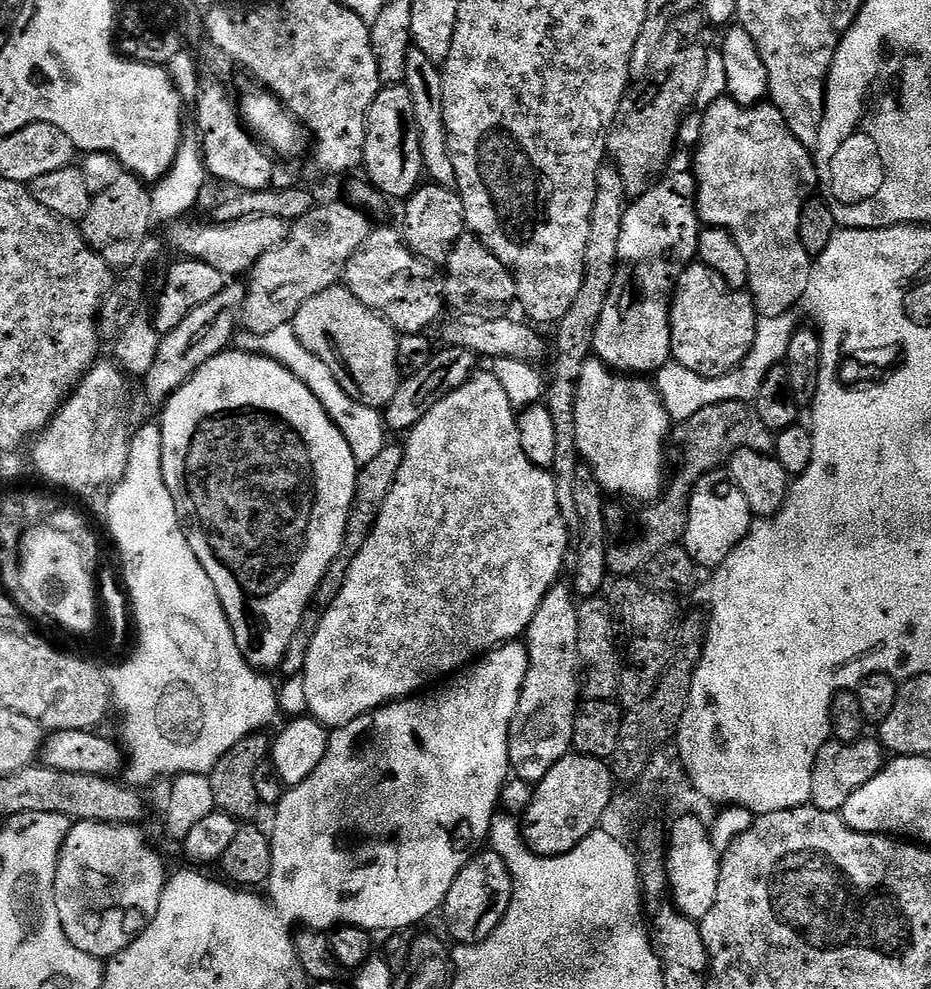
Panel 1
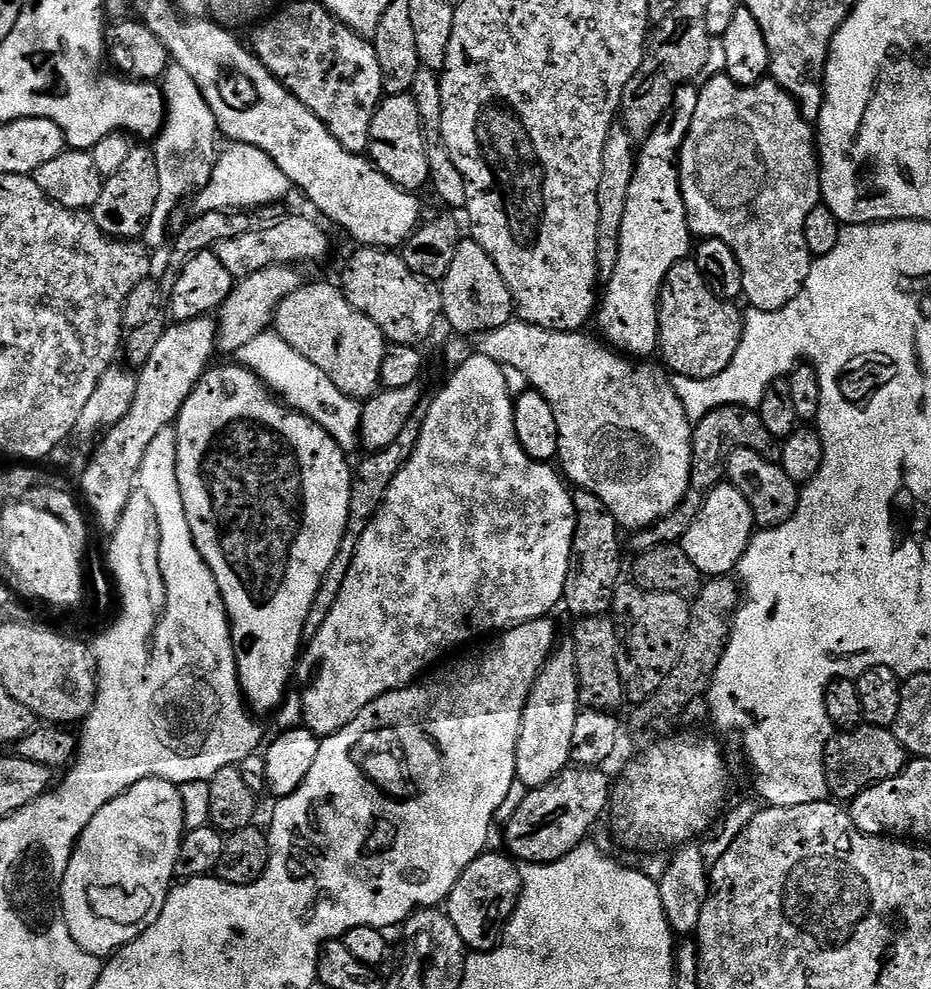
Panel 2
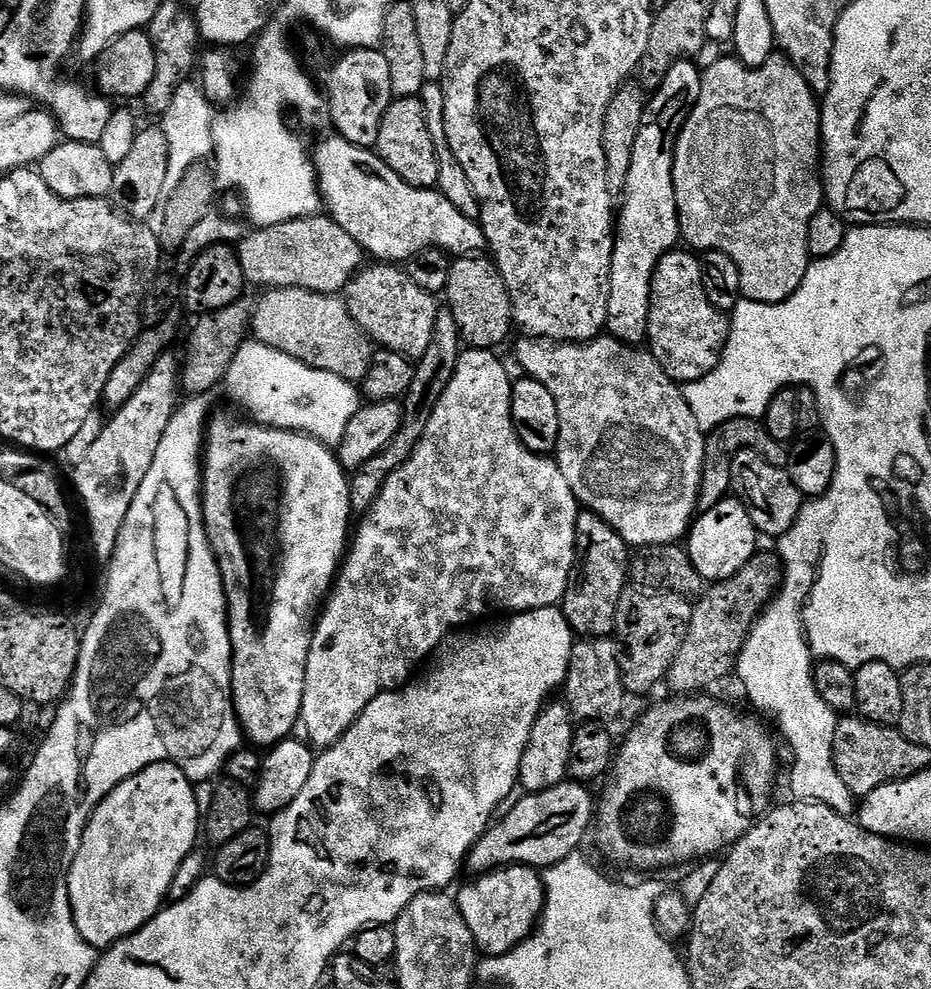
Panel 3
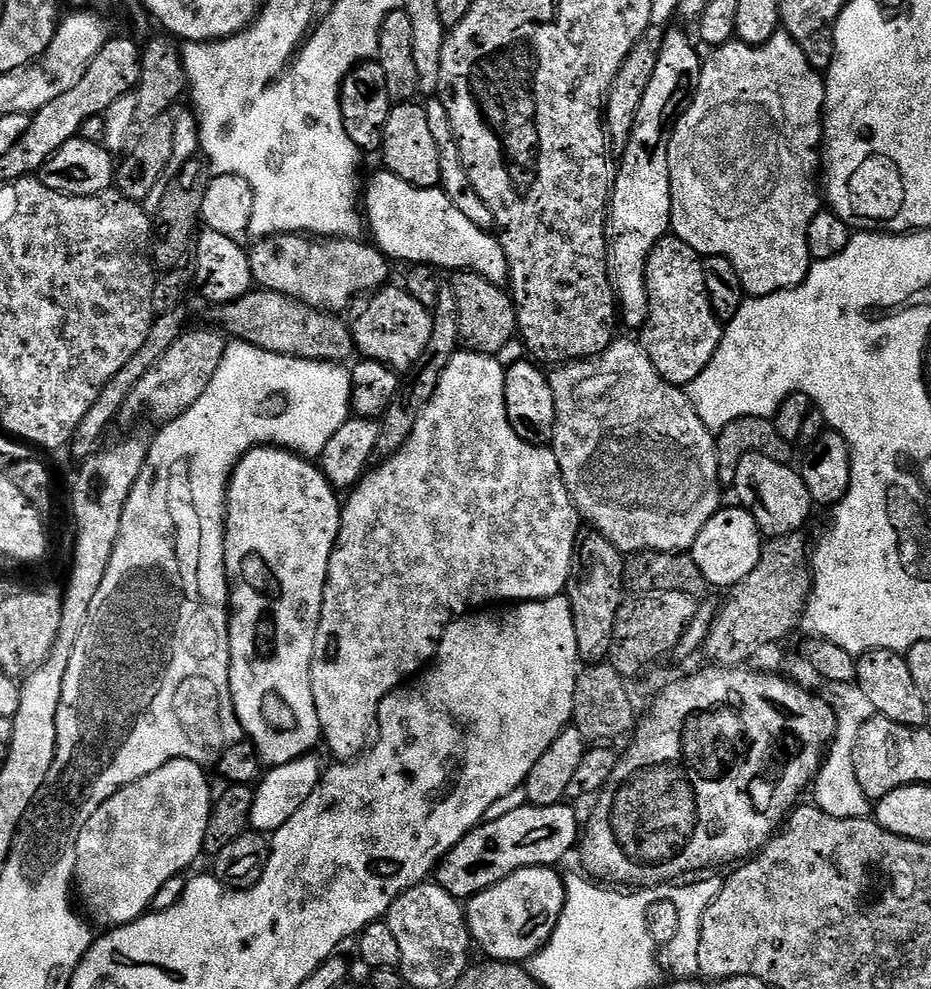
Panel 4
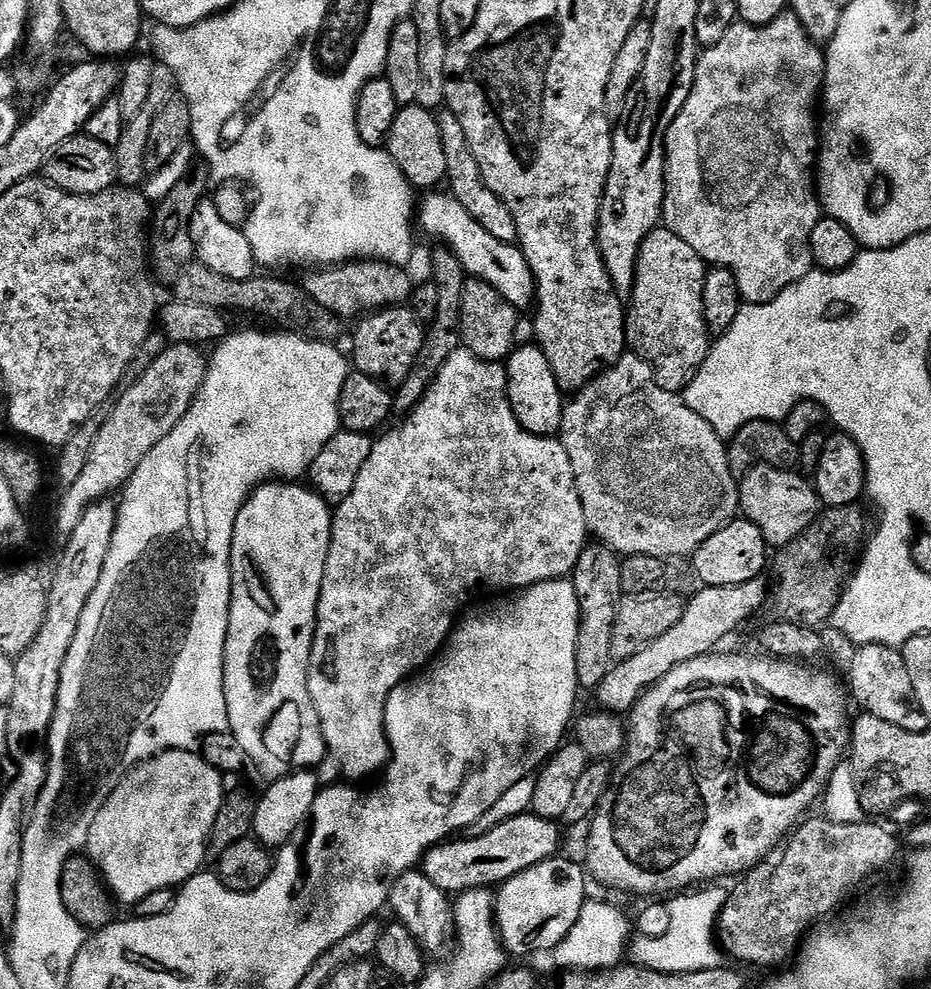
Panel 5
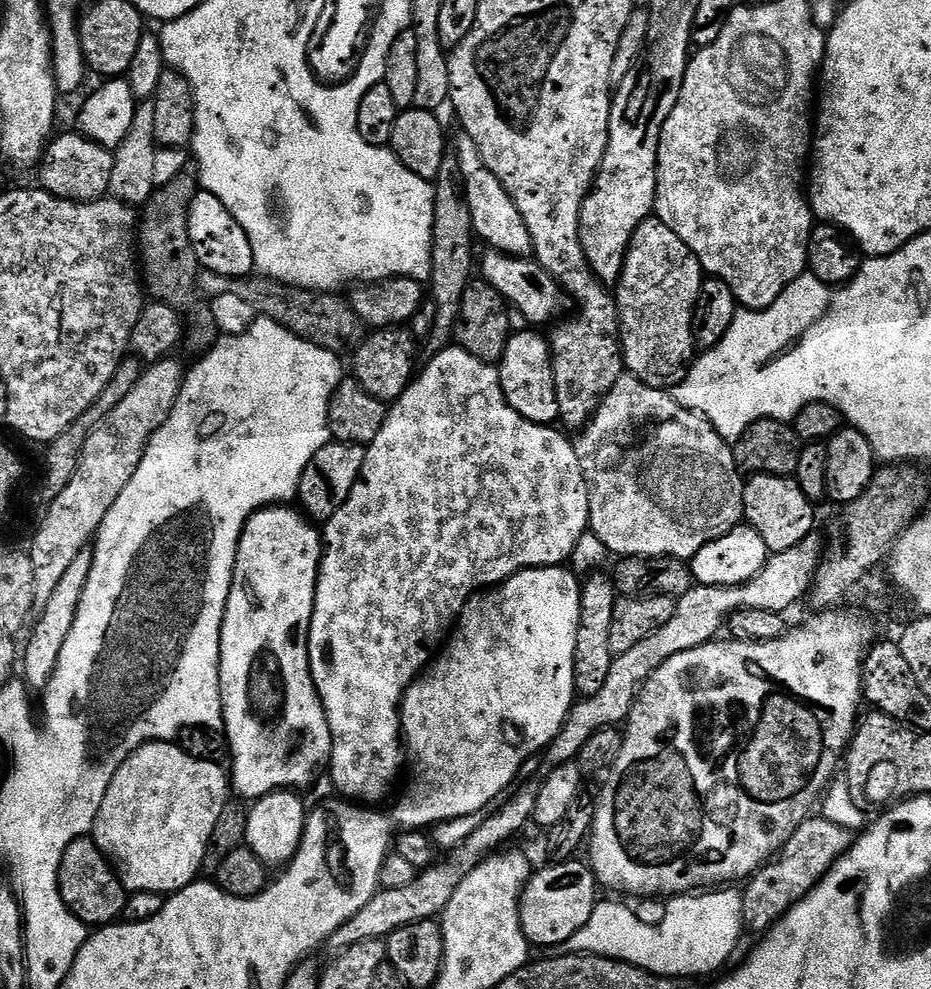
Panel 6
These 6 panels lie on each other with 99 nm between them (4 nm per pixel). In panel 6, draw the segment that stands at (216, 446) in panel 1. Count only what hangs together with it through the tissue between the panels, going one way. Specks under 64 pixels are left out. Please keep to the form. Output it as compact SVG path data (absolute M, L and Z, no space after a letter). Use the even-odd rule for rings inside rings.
M262 508L246 522L238 542L230 598L222 618L220 693L224 711L223 733L232 760L230 788L235 795L237 792L245 796L240 798L248 802L258 801L272 792L301 790L315 782L316 775L329 767L332 758L330 726L312 681L308 657L308 635L314 614L316 579L320 573L322 532L307 515L293 508Z

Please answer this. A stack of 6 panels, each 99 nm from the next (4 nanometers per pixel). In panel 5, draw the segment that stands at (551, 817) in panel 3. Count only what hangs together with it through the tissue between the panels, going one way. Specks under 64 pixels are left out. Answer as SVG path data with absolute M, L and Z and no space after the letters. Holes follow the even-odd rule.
M535 814L510 817L481 836L456 838L434 845L424 853L418 868L426 878L430 878L430 882L434 882L434 886L438 886L438 890L449 894L469 892L475 888L491 889L514 878L522 870L530 870L530 866L538 866L544 860L553 859L560 848L559 827L561 825L557 821Z

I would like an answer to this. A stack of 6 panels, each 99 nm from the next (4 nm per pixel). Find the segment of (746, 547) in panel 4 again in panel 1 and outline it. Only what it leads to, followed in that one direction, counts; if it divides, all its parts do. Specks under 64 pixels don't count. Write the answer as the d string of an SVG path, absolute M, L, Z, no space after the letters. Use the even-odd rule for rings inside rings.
M727 471L707 472L693 486L682 547L701 569L715 570L722 562L726 562L726 558L730 558L730 550L734 550L734 546L738 546L738 542L746 538L753 523L750 502L746 502L746 494L738 490L738 486Z

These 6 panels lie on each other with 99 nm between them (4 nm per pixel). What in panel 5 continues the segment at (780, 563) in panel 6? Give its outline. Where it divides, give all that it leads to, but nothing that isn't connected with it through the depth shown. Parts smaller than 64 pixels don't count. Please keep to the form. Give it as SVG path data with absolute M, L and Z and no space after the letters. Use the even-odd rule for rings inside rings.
M757 578L750 582L742 582L738 586L704 587L694 594L684 606L682 618L678 618L675 626L670 626L666 634L654 638L638 654L631 658L613 663L611 670L602 678L600 687L595 689L594 696L601 709L613 714L628 714L636 707L640 697L658 683L670 670L682 666L682 662L690 662L699 656L706 656L717 651L720 640L724 640L735 628L740 627L760 607L770 600L770 584L767 579Z

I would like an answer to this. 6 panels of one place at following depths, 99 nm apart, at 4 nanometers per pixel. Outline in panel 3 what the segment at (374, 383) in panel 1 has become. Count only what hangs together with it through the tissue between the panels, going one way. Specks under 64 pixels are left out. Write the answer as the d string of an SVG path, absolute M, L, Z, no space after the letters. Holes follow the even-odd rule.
M270 288L261 296L264 297L260 301L257 299L252 309L250 332L255 343L270 346L282 354L290 354L290 358L298 358L298 362L314 370L326 370L330 374L338 374L338 378L353 382L364 381L374 359L374 345L358 322L350 318L350 310L339 295L318 294L314 290L301 288Z

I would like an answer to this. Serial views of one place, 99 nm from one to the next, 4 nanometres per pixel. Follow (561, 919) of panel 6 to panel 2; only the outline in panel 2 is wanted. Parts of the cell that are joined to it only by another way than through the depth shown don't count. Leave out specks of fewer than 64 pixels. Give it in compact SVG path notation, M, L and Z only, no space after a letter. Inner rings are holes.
M485 850L481 856L474 858L462 878L454 882L446 901L446 911L450 922L454 922L458 934L462 934L464 947L472 952L489 952L500 942L508 919L520 901L520 870L517 861L503 851Z

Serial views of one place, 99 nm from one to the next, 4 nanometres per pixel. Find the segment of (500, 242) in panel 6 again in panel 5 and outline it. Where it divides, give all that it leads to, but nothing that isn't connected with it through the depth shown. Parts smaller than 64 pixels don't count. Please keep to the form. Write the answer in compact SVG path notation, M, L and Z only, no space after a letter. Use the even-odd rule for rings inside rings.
M447 110L441 111L438 119L442 130L442 146L446 150L447 191L455 200L462 202L462 207L469 212L470 218L474 218L474 222L478 222L482 226L482 230L487 230L489 234L494 234L494 238L504 240L507 244L516 244L514 218L510 214L510 210L506 210L506 206L500 201L498 194L494 194L494 190L490 190L490 186L486 186L486 182L478 170L474 154L466 142L466 134L462 131L462 122L458 122L454 113Z

